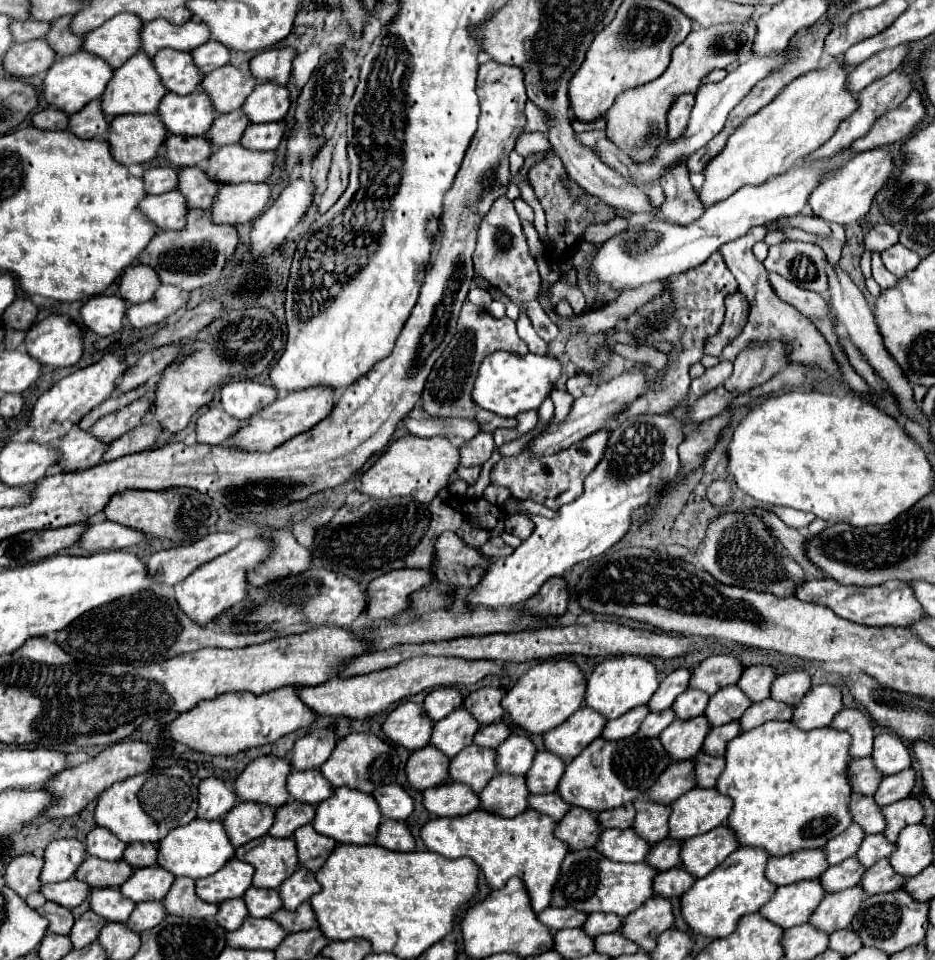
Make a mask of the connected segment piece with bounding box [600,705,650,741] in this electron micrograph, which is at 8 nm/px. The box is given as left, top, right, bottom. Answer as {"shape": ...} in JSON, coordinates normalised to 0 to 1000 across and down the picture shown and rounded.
{"shape":[[[691,734],[684,739],[676,739],[676,743],[667,743],[667,747],[661,747],[659,751],[650,751],[642,768],[648,772],[663,772],[676,768],[693,743],[695,741]]]}

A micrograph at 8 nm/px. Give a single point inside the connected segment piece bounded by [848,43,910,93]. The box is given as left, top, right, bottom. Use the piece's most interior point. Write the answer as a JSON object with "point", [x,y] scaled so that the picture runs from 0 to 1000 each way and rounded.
{"point":[941,67]}

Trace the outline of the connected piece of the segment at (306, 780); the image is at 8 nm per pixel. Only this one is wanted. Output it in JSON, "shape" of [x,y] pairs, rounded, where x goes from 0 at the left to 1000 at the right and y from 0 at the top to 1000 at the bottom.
{"shape":[[[342,801],[312,803],[308,807],[306,822],[312,832],[329,836],[329,839],[340,839],[342,834],[355,828],[355,820],[351,818],[351,814],[347,814]]]}

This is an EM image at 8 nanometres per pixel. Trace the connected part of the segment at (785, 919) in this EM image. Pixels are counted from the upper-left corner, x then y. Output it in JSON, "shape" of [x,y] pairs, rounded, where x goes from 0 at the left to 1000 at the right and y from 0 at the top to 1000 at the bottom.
{"shape":[[[875,916],[853,918],[843,924],[832,924],[828,934],[813,945],[813,953],[836,968],[845,968],[864,959],[868,949],[881,936],[881,926],[877,926]]]}

